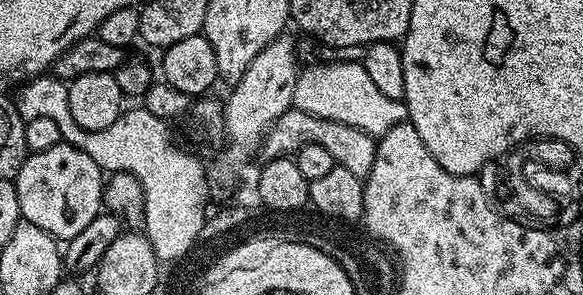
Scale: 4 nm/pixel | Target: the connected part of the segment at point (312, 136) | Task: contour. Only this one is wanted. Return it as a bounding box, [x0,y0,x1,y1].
[262,106,376,178]

